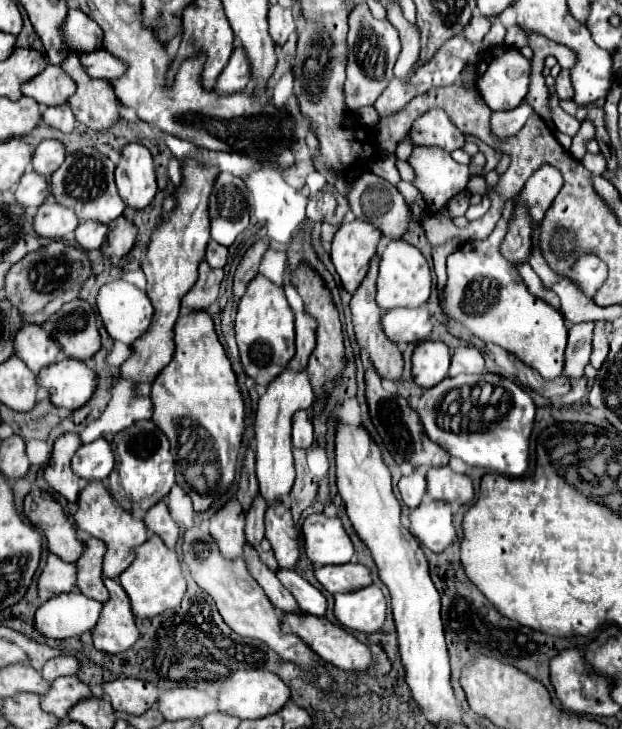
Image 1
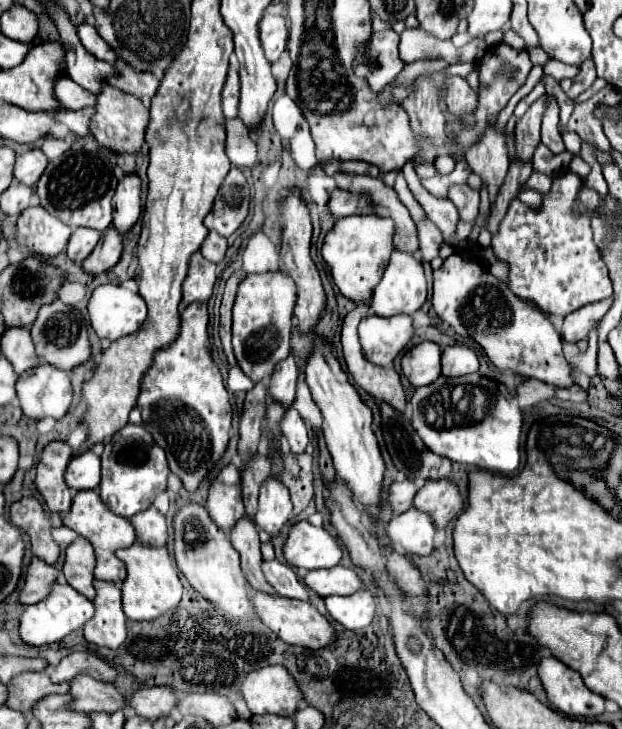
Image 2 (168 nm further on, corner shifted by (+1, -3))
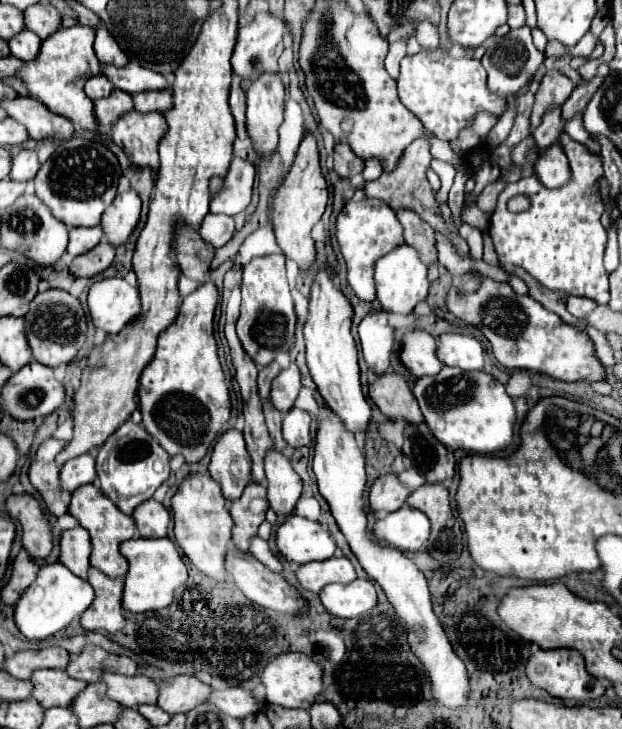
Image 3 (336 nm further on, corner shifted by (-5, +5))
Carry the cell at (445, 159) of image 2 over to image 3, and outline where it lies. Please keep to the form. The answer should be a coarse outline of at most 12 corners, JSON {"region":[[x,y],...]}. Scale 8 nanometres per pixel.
{"region":[[432,161],[432,169],[442,179],[438,197],[446,203],[456,171],[450,163]]}

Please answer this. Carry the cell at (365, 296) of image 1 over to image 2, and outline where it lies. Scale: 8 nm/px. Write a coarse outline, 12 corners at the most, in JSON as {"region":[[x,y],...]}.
{"region":[[358,303],[342,323],[348,371],[376,401],[404,411],[394,367],[374,367],[360,347],[358,323],[370,303]]}

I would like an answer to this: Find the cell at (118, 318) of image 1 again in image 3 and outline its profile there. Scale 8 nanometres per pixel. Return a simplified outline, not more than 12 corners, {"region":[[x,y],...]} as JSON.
{"region":[[122,277],[88,293],[94,327],[118,333],[140,315],[138,289]]}

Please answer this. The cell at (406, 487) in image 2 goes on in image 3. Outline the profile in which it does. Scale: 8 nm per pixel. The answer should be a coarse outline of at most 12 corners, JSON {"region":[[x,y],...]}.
{"region":[[382,475],[368,493],[374,513],[398,511],[410,491]]}

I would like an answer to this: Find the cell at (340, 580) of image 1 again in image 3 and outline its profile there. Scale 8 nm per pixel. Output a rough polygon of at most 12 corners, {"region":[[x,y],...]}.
{"region":[[330,557],[298,567],[304,589],[352,581],[356,571],[346,557]]}

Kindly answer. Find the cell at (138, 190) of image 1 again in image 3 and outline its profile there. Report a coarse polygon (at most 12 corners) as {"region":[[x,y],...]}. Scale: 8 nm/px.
{"region":[[136,191],[120,193],[102,215],[114,247],[126,243],[140,219]]}

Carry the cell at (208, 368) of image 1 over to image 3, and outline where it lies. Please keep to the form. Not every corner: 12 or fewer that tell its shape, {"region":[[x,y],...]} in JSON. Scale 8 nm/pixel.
{"region":[[218,287],[182,299],[138,385],[142,425],[196,463],[230,417]]}

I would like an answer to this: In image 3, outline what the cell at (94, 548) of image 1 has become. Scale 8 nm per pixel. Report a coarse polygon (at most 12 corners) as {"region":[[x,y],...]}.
{"region":[[84,527],[62,531],[60,561],[86,579],[90,535]]}

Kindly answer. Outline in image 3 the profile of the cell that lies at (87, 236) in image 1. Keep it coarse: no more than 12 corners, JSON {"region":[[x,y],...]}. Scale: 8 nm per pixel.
{"region":[[100,227],[70,229],[68,255],[78,257],[102,239]]}

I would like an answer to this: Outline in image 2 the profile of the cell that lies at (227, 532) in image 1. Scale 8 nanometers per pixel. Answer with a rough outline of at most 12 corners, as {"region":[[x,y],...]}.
{"region":[[224,467],[206,509],[224,531],[244,515],[240,473]]}

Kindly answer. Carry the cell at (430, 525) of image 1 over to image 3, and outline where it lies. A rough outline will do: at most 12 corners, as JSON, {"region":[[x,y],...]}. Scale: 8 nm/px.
{"region":[[406,505],[374,513],[374,537],[400,551],[420,551],[430,519]]}

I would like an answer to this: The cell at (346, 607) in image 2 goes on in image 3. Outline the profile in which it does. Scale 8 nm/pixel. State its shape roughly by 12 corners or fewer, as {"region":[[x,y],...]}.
{"region":[[370,579],[326,585],[320,601],[342,619],[366,615],[378,599]]}

